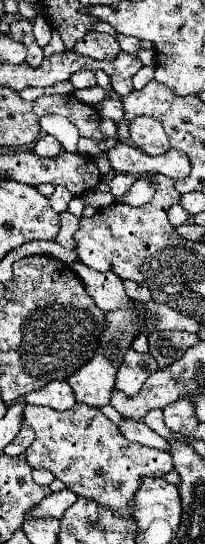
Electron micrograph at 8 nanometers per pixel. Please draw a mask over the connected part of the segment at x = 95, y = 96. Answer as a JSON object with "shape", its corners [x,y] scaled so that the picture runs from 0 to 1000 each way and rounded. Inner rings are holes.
{"shape":[[[463,158],[454,162],[371,164],[356,175],[405,189],[434,189],[454,197],[483,197],[483,189],[512,186],[512,178],[532,178],[541,167],[517,167],[483,158]]]}

